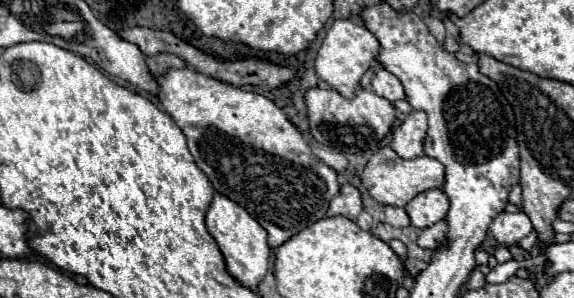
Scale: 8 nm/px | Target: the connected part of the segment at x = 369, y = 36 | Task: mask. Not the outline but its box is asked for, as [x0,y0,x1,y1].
[315,19,381,99]

